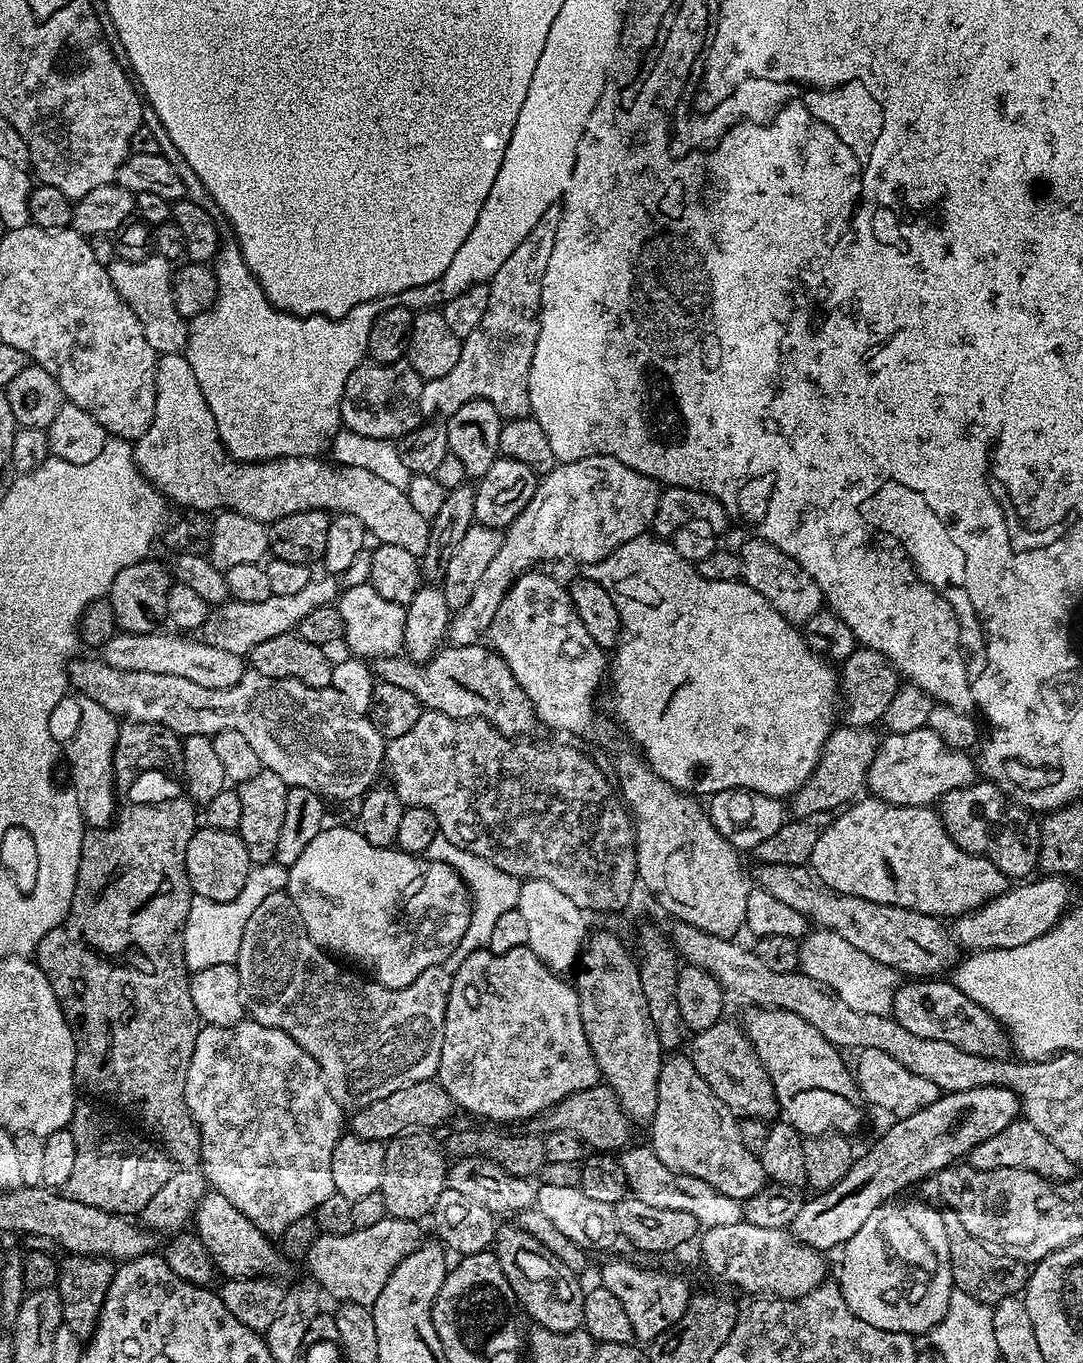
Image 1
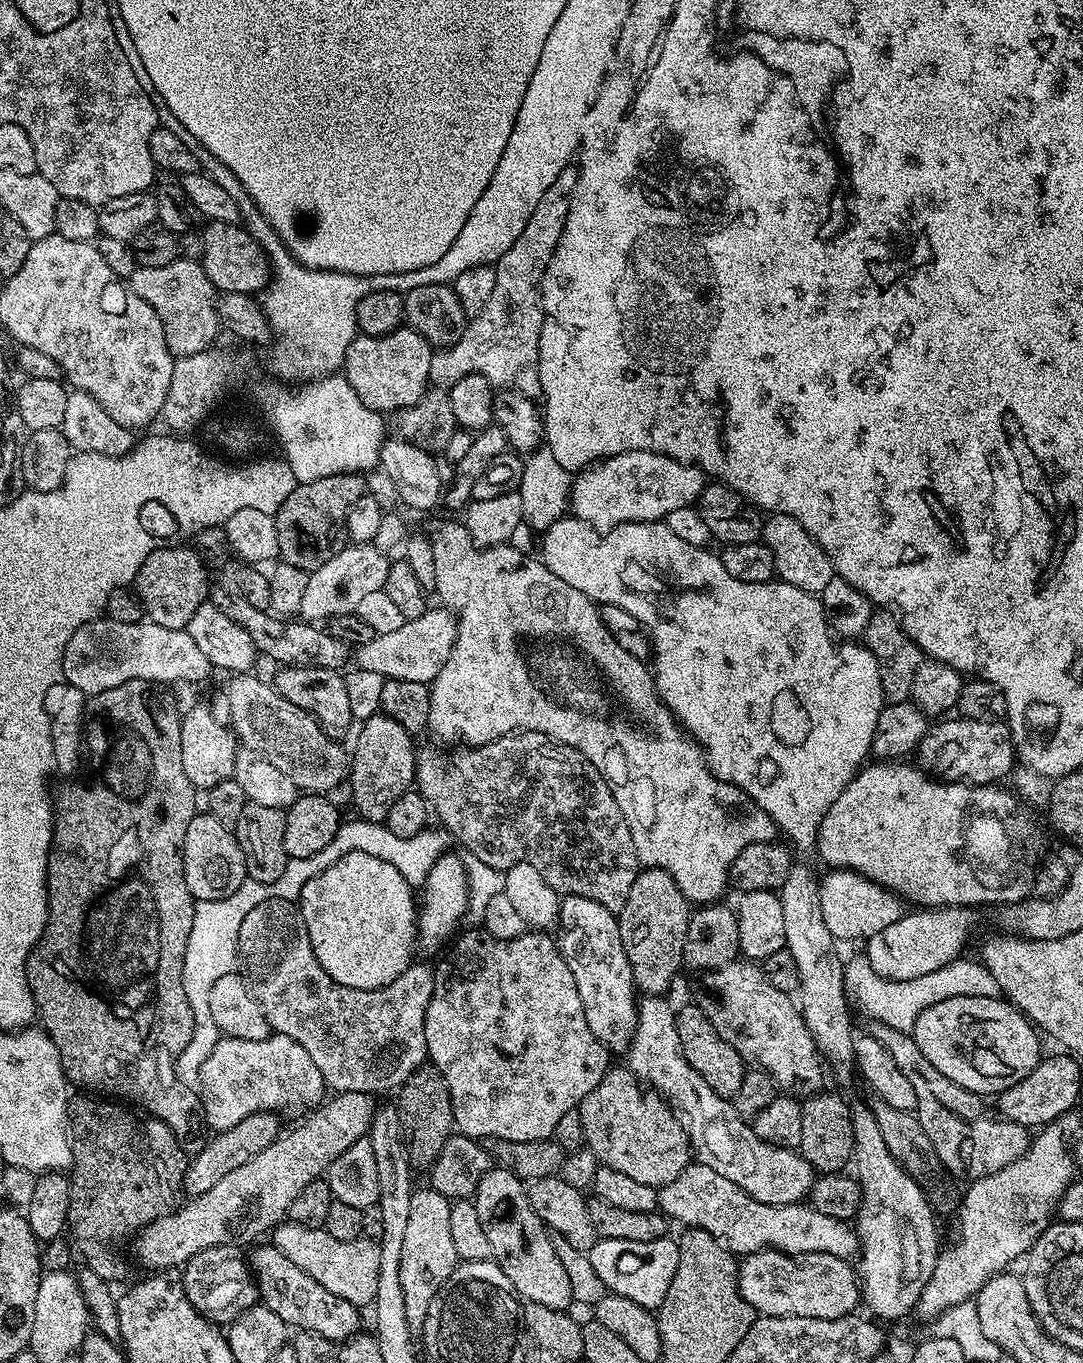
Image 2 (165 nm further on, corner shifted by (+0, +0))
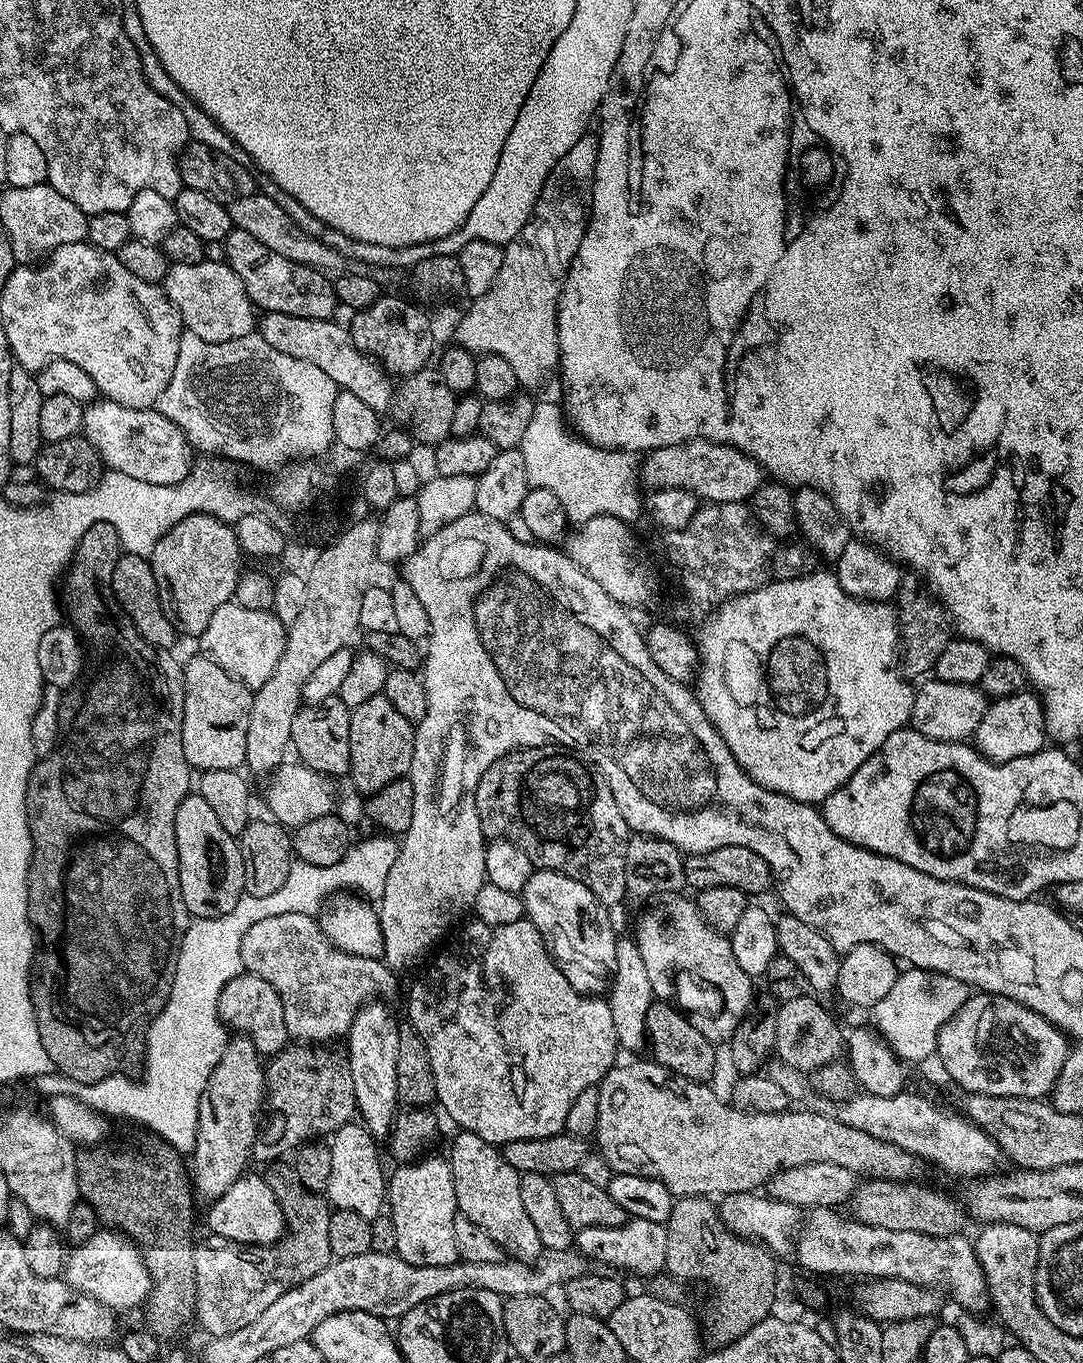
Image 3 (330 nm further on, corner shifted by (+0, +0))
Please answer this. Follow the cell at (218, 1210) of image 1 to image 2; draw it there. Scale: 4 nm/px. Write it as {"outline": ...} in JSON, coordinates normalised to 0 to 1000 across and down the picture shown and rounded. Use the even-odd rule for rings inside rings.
{"outline":[[[249,911],[236,915],[232,916],[233,921],[231,919],[231,933],[235,944],[236,942],[240,944],[239,953],[249,961],[253,961],[253,964],[257,964],[262,971],[273,976],[297,979],[297,982],[305,982],[308,985],[322,983],[333,977],[333,960],[330,957],[319,955],[319,952],[312,952],[312,949],[305,949],[297,941],[290,941],[283,932],[271,929],[271,926],[268,926],[268,923],[264,923],[264,920],[260,920],[260,917]]]}

